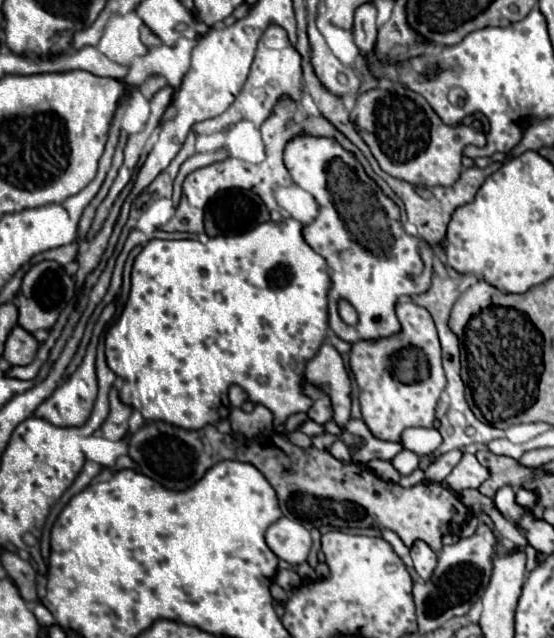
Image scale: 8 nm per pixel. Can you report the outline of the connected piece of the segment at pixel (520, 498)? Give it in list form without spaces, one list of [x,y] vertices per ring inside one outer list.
[[[515,488],[515,494],[517,494],[517,502],[529,510],[533,510],[535,502],[537,502],[537,494],[531,492],[531,490],[525,490],[525,488]]]

